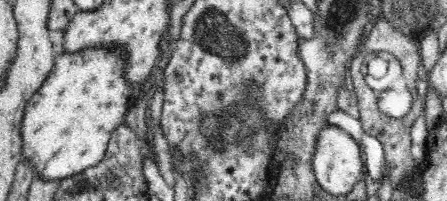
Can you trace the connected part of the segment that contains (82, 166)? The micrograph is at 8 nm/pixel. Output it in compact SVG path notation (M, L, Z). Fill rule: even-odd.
M104 45L56 56L48 78L32 95L32 100L26 103L26 114L22 118L23 159L31 164L36 175L42 176L43 180L61 182L97 166L103 160L112 132L124 125L124 116L137 98L139 87L128 83L124 77L126 60L128 55L124 49Z

